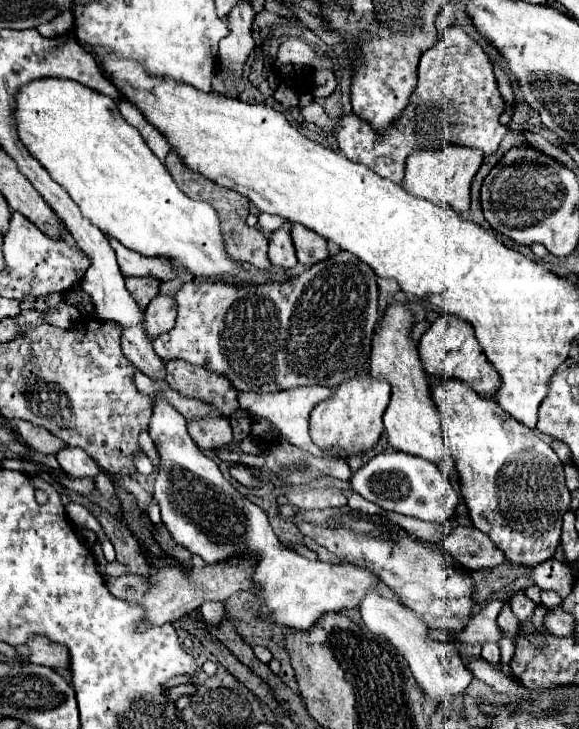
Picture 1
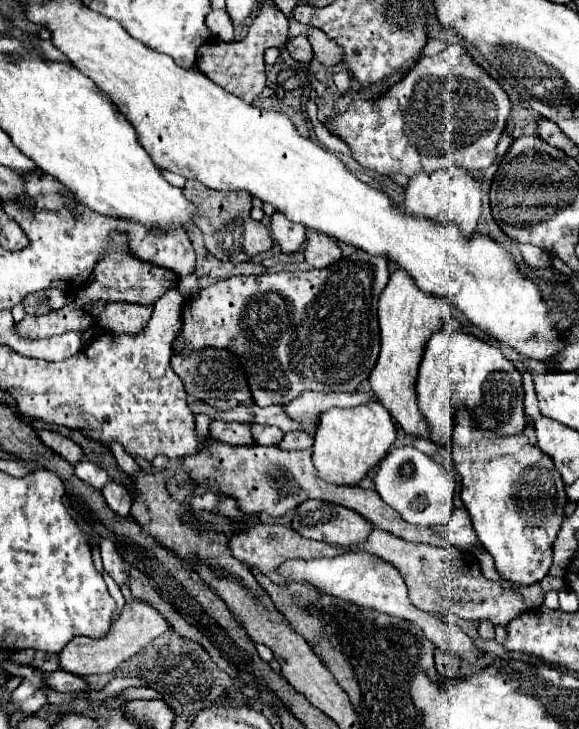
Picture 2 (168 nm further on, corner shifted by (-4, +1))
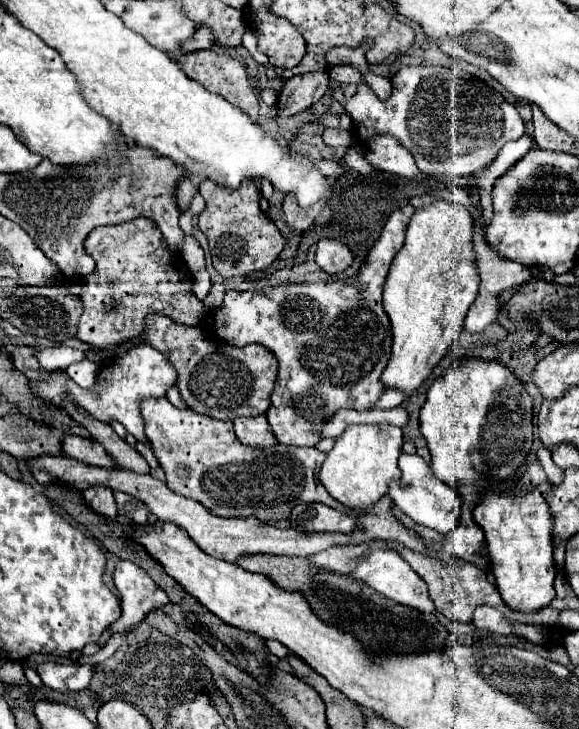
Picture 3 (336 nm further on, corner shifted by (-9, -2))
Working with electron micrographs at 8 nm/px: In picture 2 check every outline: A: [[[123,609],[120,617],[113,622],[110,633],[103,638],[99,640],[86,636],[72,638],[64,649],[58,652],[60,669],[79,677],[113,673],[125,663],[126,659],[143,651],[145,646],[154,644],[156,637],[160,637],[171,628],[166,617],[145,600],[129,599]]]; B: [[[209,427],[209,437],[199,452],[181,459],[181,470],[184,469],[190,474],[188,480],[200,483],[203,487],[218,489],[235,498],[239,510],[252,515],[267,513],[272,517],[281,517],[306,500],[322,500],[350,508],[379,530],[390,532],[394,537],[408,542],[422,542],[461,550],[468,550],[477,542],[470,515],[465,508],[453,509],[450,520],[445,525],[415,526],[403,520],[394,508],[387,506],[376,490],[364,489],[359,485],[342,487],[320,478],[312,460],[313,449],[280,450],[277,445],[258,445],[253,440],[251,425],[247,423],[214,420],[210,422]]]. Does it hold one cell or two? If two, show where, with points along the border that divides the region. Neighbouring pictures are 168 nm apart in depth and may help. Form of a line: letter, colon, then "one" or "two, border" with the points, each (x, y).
A: one
B: two, border (209, 437), (230, 445), (255, 443)

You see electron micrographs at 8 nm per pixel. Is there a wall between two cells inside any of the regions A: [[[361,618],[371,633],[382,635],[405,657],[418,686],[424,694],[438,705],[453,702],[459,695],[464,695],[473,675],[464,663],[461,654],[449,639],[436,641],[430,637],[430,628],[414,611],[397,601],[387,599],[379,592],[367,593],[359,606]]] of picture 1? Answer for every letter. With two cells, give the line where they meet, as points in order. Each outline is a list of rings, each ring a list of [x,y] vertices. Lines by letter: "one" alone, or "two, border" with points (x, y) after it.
A: one

